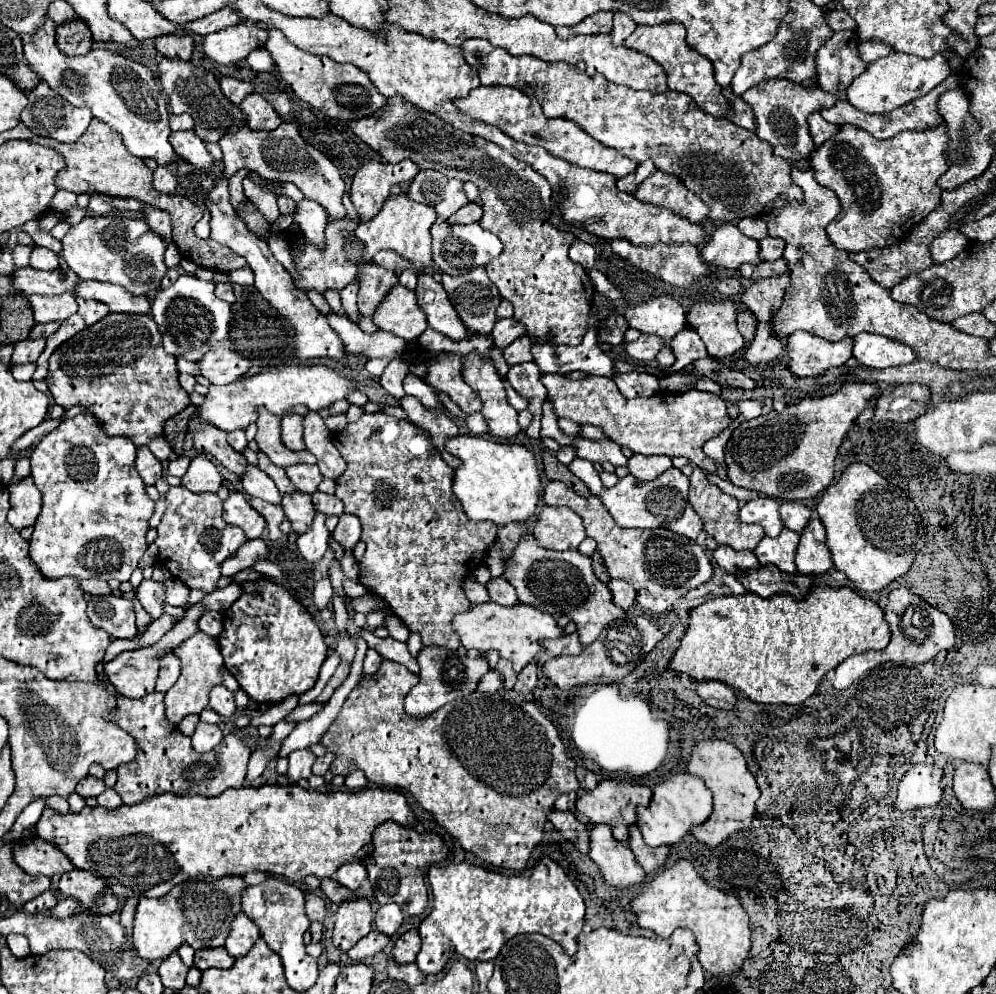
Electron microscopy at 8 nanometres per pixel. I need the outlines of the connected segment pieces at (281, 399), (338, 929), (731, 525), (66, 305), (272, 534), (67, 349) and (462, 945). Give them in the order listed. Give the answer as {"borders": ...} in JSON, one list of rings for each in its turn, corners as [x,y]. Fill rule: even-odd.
{"borders":[[[[279,365],[263,369],[271,371],[261,371],[223,387],[209,385],[209,393],[205,395],[205,403],[201,405],[203,421],[209,421],[229,433],[235,429],[245,429],[249,423],[253,423],[257,419],[257,407],[267,407],[273,415],[283,415],[283,411],[295,405],[305,405],[311,411],[323,411],[335,401],[347,399],[357,391],[357,383],[353,379],[343,377],[339,371],[327,365]]],[[[357,897],[343,901],[337,909],[337,919],[333,927],[333,943],[341,951],[349,951],[361,937],[371,931],[373,909],[367,897]]],[[[695,467],[693,475],[691,475],[691,489],[689,489],[689,503],[693,505],[695,513],[701,517],[705,531],[715,537],[715,541],[719,545],[729,545],[737,551],[741,549],[755,549],[755,545],[763,539],[763,529],[759,525],[745,525],[739,521],[737,513],[739,513],[739,501],[727,493],[723,493],[717,485],[709,483],[709,479],[705,477],[705,473]]],[[[73,293],[31,295],[29,303],[33,307],[33,317],[37,323],[65,321],[69,315],[73,315],[77,311],[77,303],[75,303]]],[[[251,499],[249,503],[251,503],[253,509],[257,509],[257,511],[265,517],[267,529],[269,529],[269,539],[271,539],[271,541],[281,539],[283,533],[281,533],[279,527],[281,527],[281,523],[283,523],[283,519],[285,519],[281,505],[271,505],[271,503],[265,503],[263,499]]],[[[109,313],[93,327],[85,327],[69,343],[63,343],[49,357],[47,385],[57,405],[69,409],[81,405],[89,409],[105,427],[107,435],[125,435],[137,447],[147,445],[151,439],[163,433],[163,425],[169,417],[181,413],[189,405],[189,393],[179,385],[179,373],[175,357],[165,353],[161,345],[161,333],[151,315],[117,315]]],[[[541,857],[531,869],[525,869],[519,875],[501,875],[495,871],[487,871],[473,863],[451,863],[451,865],[433,865],[429,867],[429,885],[433,891],[433,911],[421,921],[419,935],[423,941],[423,947],[417,955],[417,965],[427,975],[437,975],[445,961],[453,955],[471,959],[471,961],[489,961],[497,957],[501,947],[507,939],[519,935],[519,933],[541,933],[549,939],[557,941],[567,955],[573,955],[577,951],[577,935],[583,927],[583,915],[585,905],[577,891],[577,887],[571,883],[571,879],[565,875],[561,865],[557,865],[551,857]]]]}

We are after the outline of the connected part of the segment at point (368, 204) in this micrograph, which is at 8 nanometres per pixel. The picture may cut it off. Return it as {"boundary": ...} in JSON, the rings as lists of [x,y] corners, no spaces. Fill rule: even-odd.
{"boundary":[[[369,159],[353,177],[351,201],[361,215],[361,221],[369,221],[381,209],[381,203],[389,197],[391,185],[409,183],[419,173],[417,163],[403,159],[397,165]]]}

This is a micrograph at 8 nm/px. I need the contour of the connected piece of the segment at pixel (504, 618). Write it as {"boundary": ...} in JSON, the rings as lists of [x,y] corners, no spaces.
{"boundary":[[[493,601],[487,603],[477,603],[471,605],[469,611],[463,611],[453,617],[453,629],[457,631],[461,643],[465,649],[477,649],[479,653],[485,653],[489,649],[499,651],[503,659],[509,659],[513,663],[515,673],[519,673],[529,661],[537,657],[541,651],[539,641],[541,639],[551,639],[563,635],[563,631],[557,627],[553,615],[543,613],[531,605],[497,605]]]}

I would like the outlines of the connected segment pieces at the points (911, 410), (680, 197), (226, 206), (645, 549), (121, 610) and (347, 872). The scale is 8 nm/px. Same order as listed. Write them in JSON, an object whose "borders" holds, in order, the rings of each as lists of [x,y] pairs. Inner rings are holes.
{"borders":[[[[919,383],[897,385],[893,393],[877,397],[873,423],[879,423],[879,421],[909,423],[919,415],[923,415],[929,407],[931,407],[929,387]]],[[[655,171],[643,183],[639,183],[635,199],[667,207],[675,215],[681,215],[693,223],[703,223],[709,215],[705,203],[697,199],[693,191],[689,191],[675,175],[663,171]]],[[[222,177],[220,181],[215,183],[213,191],[207,197],[207,207],[211,211],[211,239],[215,239],[217,243],[233,249],[235,253],[243,255],[247,259],[247,265],[253,269],[255,273],[255,287],[257,291],[283,315],[291,321],[291,325],[295,327],[295,345],[297,345],[297,357],[299,359],[311,359],[311,357],[335,357],[343,363],[345,361],[345,347],[343,341],[339,339],[339,335],[331,329],[331,325],[327,323],[325,315],[321,315],[313,303],[307,299],[307,295],[295,287],[293,277],[285,271],[285,267],[273,257],[271,249],[267,243],[263,243],[259,237],[255,237],[245,223],[237,217],[237,213],[233,211],[231,203],[229,203],[229,187],[228,180]]],[[[549,481],[543,491],[543,501],[555,507],[565,505],[583,519],[587,537],[597,541],[597,551],[603,555],[611,579],[623,579],[631,583],[637,591],[637,603],[653,613],[663,613],[687,591],[697,589],[713,575],[713,567],[707,553],[695,541],[685,539],[663,527],[623,529],[615,523],[607,507],[601,505],[601,499],[593,493],[589,497],[583,497],[561,481]]],[[[91,597],[87,603],[87,615],[95,627],[107,631],[115,639],[129,639],[135,635],[133,603],[125,597]]],[[[347,863],[345,867],[339,867],[335,875],[335,879],[351,891],[355,891],[365,877],[367,877],[367,869],[361,863]]]]}

